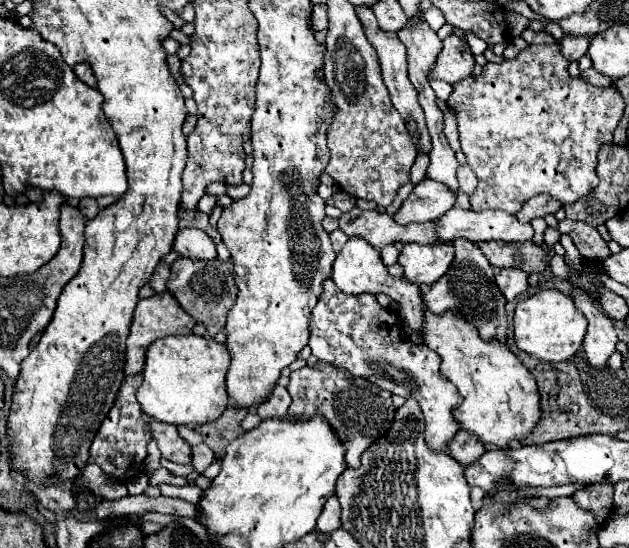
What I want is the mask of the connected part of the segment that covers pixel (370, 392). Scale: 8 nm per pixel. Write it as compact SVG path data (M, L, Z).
M316 362L314 366L304 366L292 372L288 392L292 396L288 418L312 418L316 414L326 418L346 448L344 460L348 468L360 466L360 456L368 450L372 442L376 442L390 430L396 414L390 392L372 384L366 378L352 376L350 372L334 364Z

